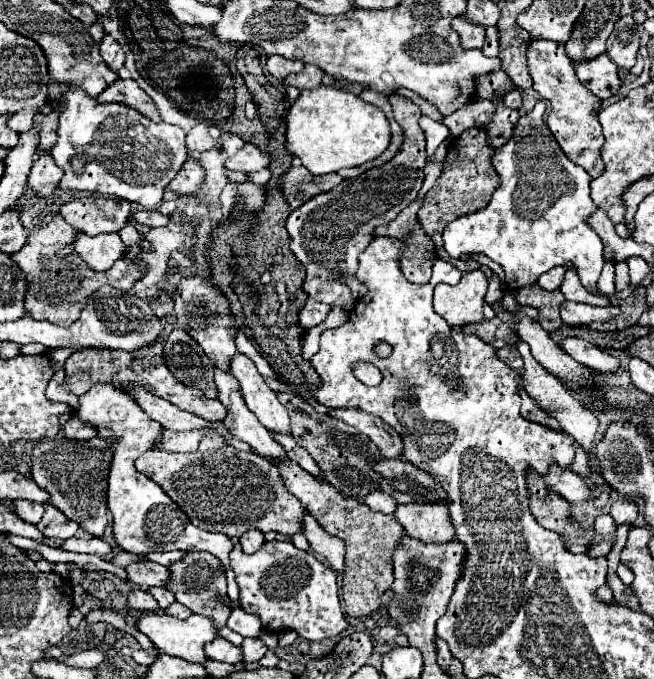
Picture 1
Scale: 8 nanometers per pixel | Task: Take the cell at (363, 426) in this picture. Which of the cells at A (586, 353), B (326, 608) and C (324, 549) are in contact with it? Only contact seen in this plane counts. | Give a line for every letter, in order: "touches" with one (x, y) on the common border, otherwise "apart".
A: apart
B: apart
C: apart

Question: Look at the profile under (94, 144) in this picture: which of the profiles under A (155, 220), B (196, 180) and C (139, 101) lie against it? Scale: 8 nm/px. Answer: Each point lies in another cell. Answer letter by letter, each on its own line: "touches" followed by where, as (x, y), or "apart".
A: touches (149, 208)
B: touches (177, 171)
C: touches (129, 106)

